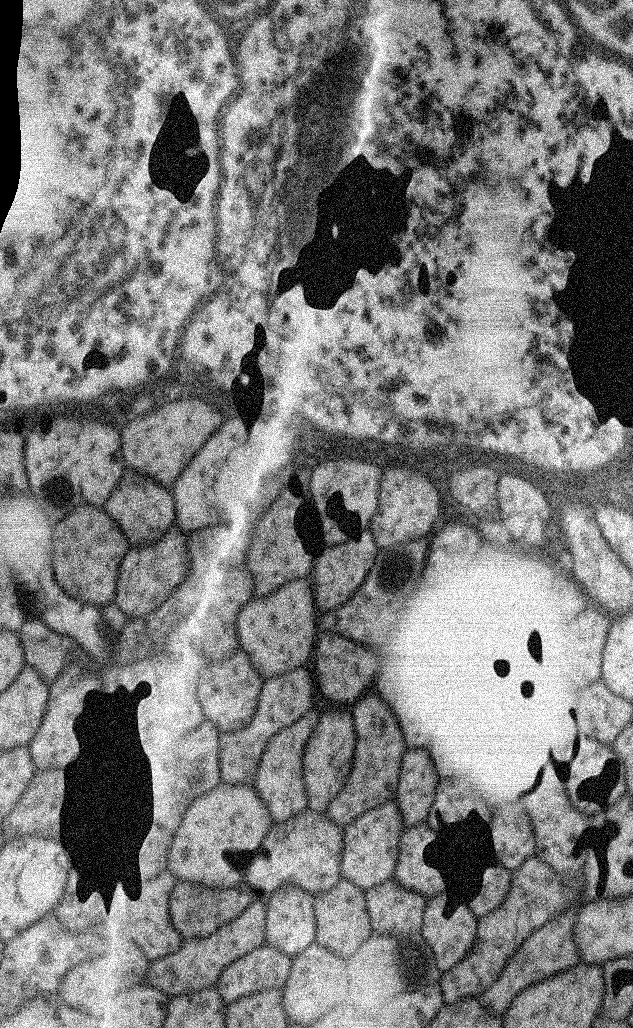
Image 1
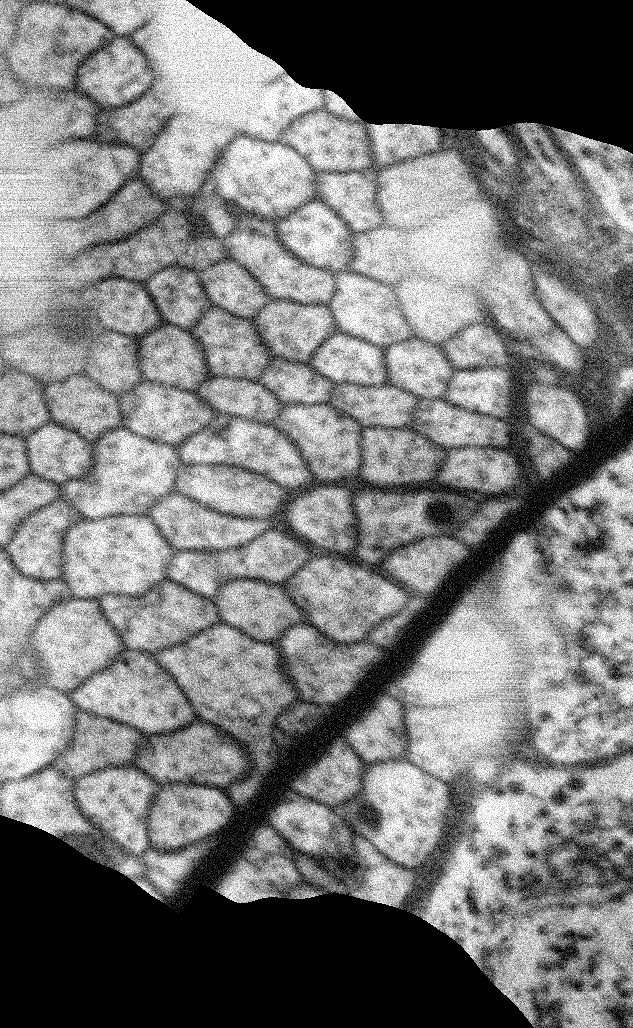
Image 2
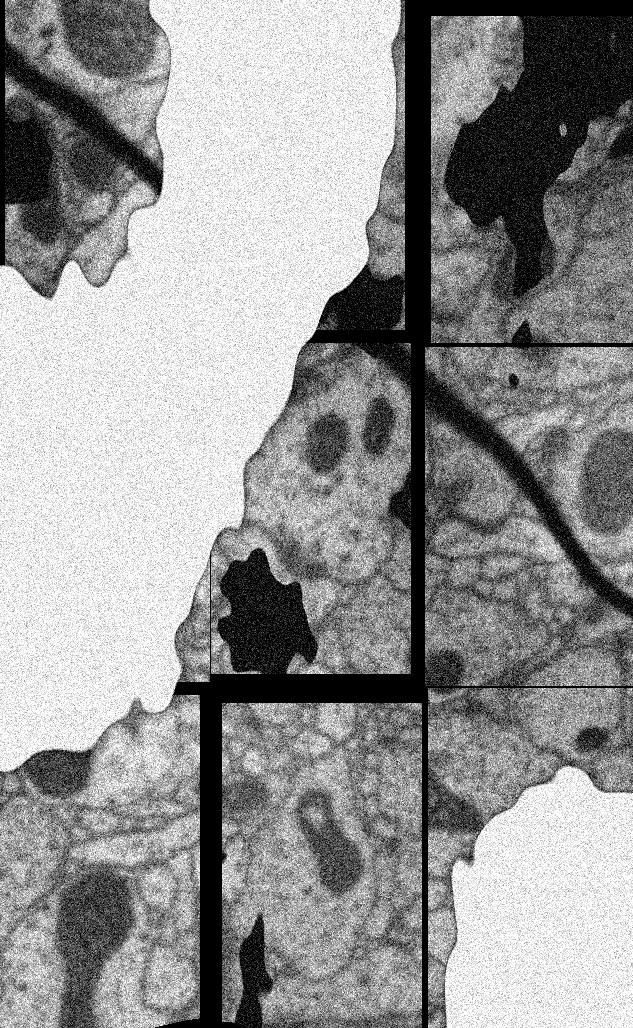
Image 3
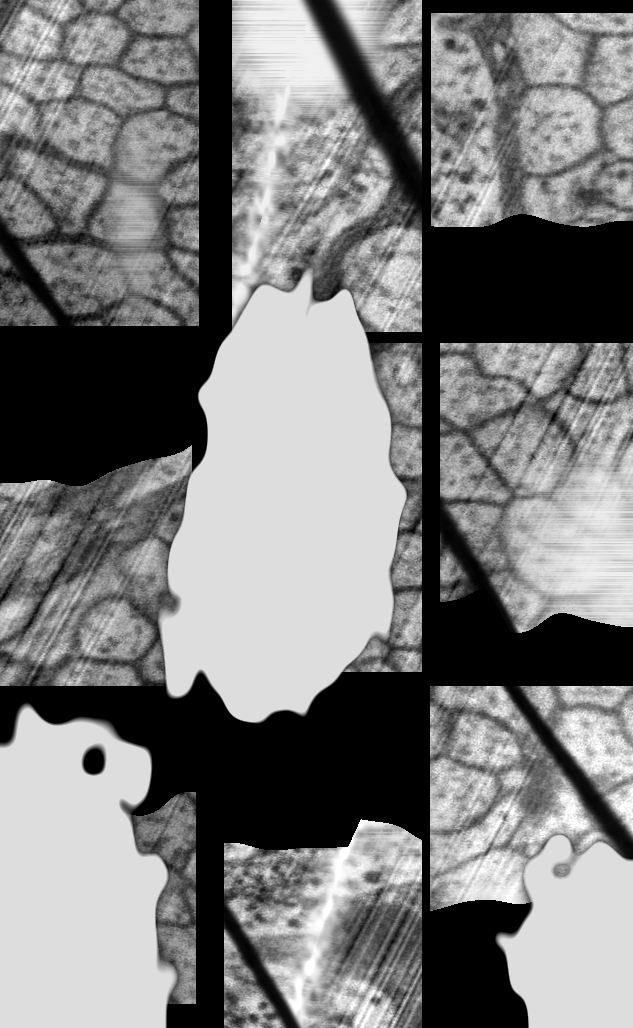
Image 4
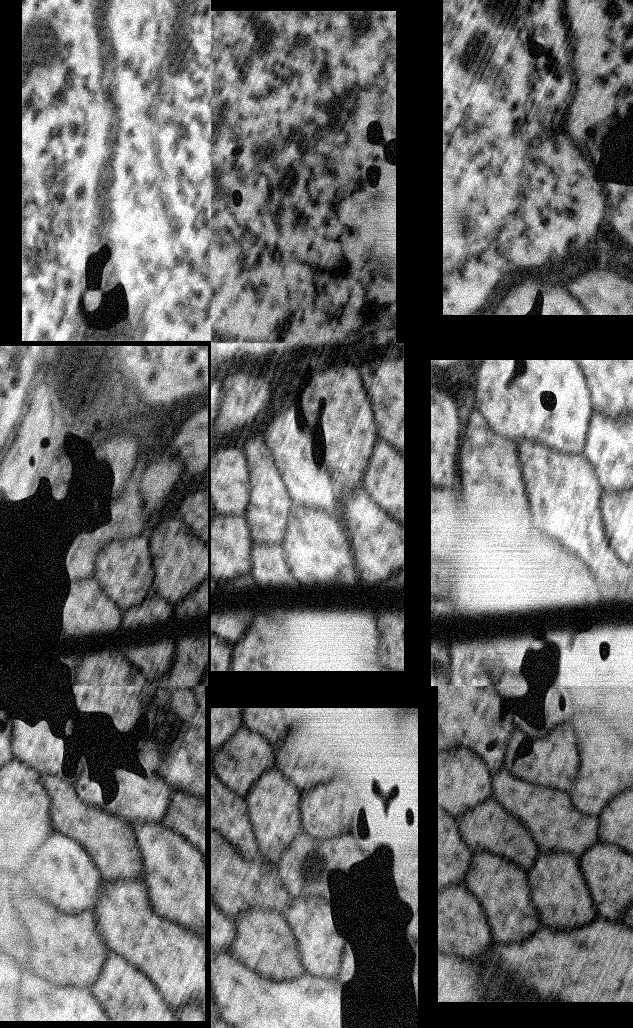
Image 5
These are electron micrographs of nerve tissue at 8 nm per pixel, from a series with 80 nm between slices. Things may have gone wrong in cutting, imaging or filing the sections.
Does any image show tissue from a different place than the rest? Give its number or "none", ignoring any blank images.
3

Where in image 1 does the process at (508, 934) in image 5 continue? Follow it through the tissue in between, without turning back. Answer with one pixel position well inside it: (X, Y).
(253, 1024)

